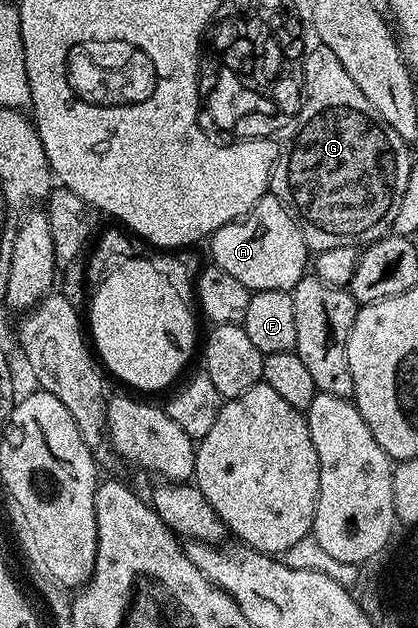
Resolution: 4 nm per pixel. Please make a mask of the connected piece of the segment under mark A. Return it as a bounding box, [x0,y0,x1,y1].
[209,193,309,293]

